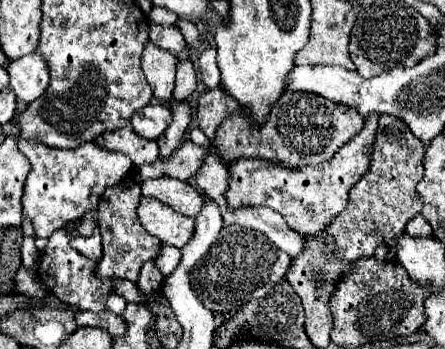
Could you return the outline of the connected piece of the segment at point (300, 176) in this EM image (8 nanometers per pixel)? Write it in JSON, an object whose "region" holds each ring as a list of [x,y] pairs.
{"region":[[[371,114],[359,134],[345,142],[333,158],[317,166],[289,168],[285,164],[275,164],[261,158],[239,158],[229,162],[229,186],[223,194],[227,208],[267,206],[277,210],[285,218],[285,222],[301,234],[323,232],[333,222],[333,218],[345,210],[351,186],[355,186],[371,166],[377,118],[379,114]]]}

